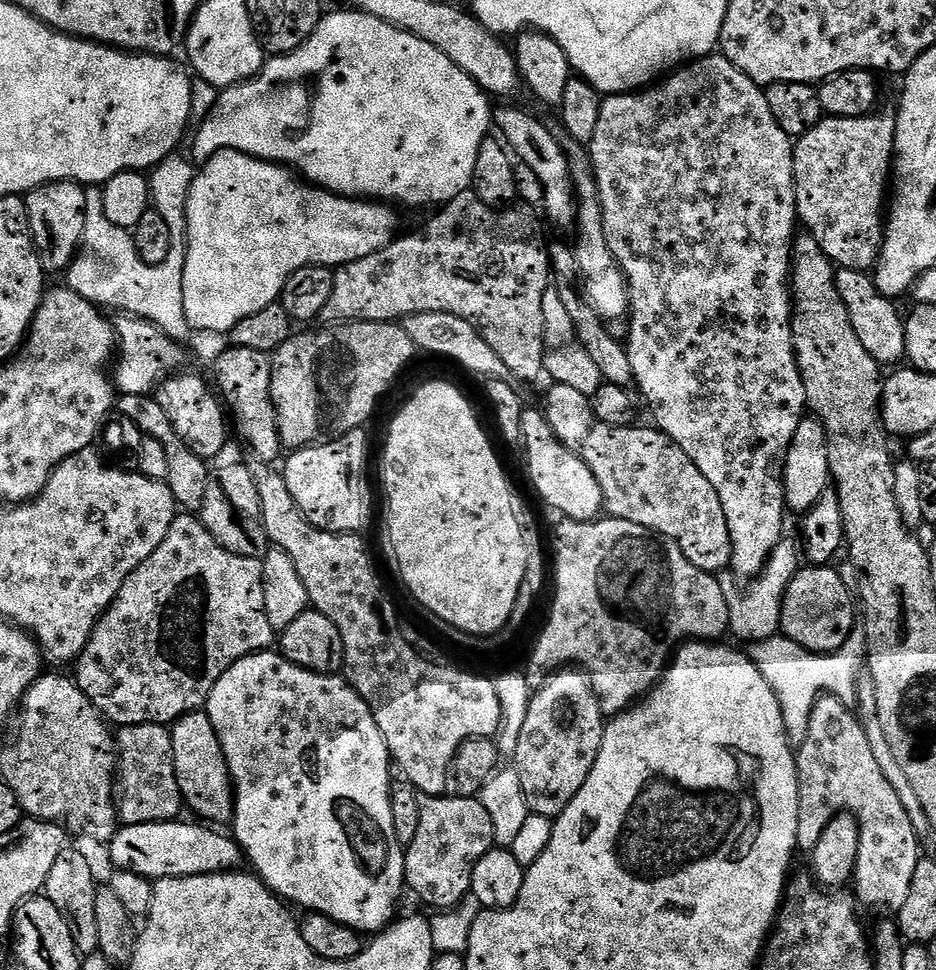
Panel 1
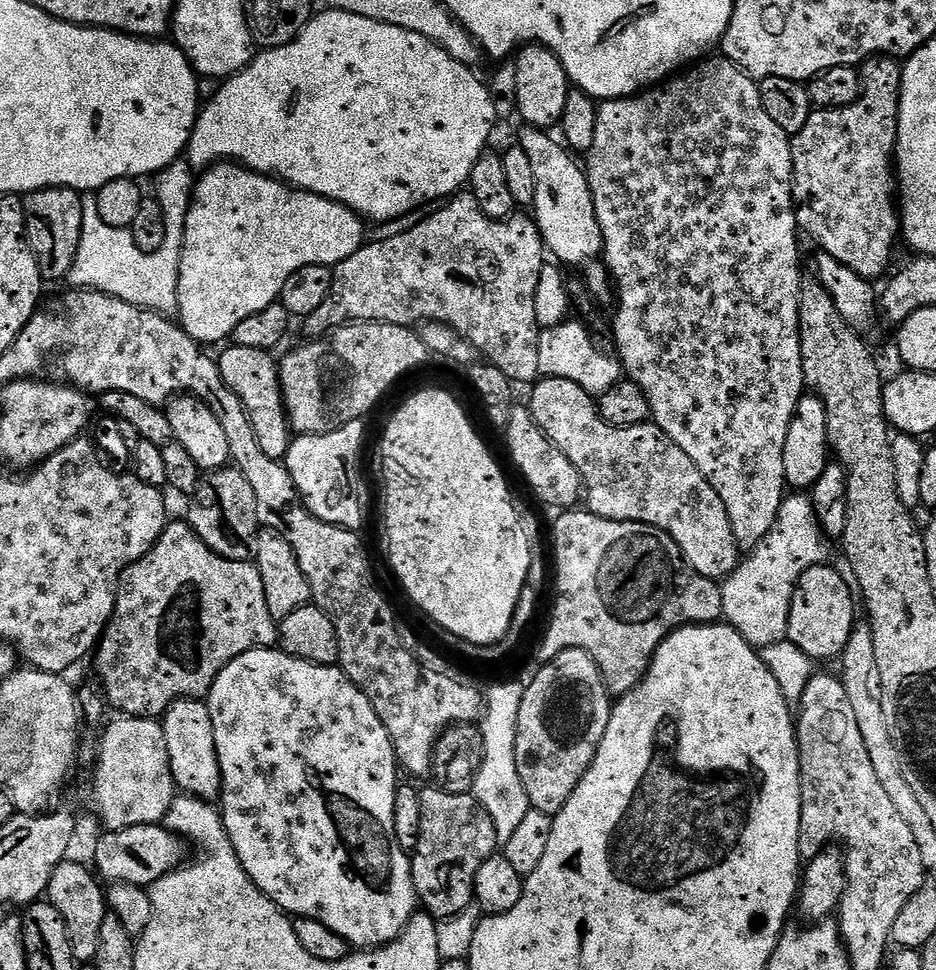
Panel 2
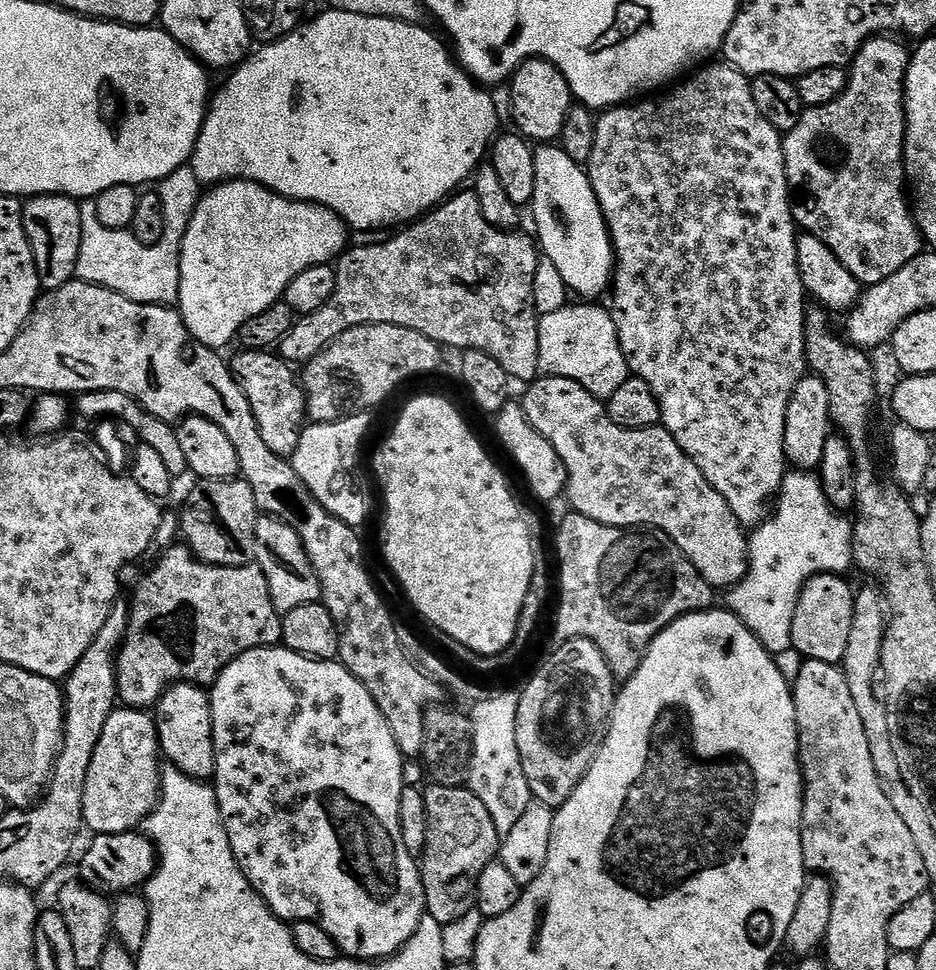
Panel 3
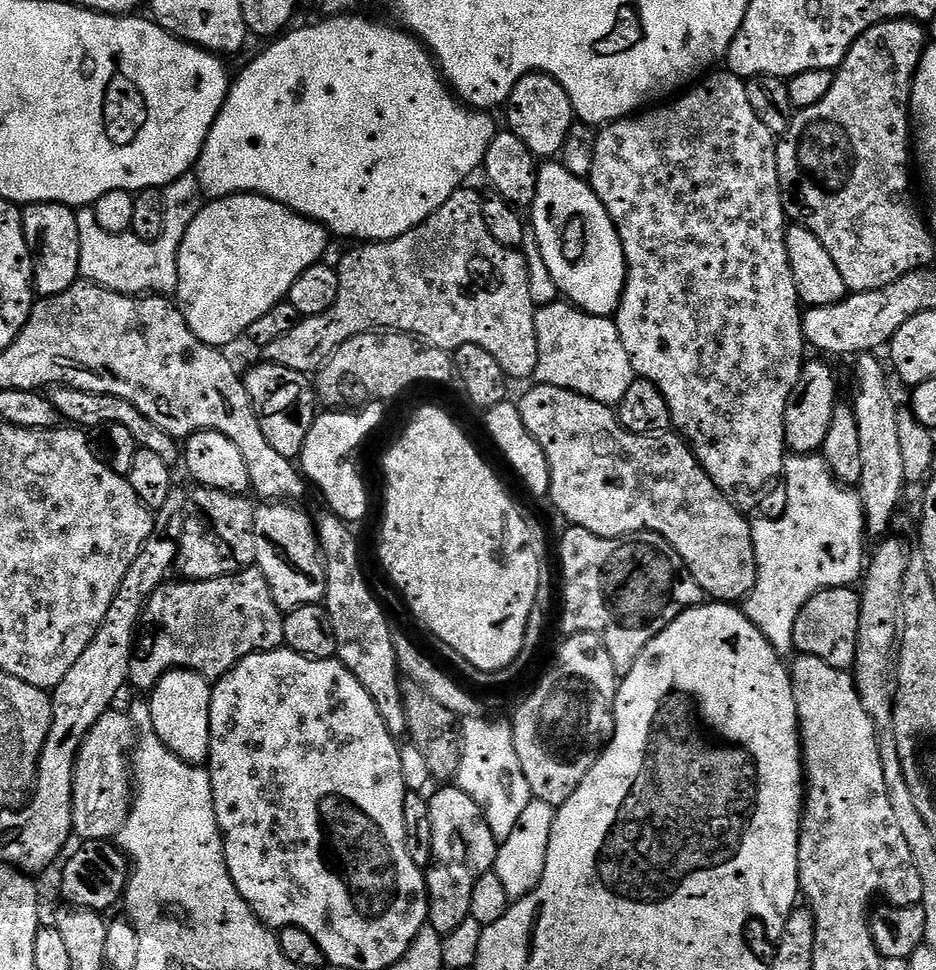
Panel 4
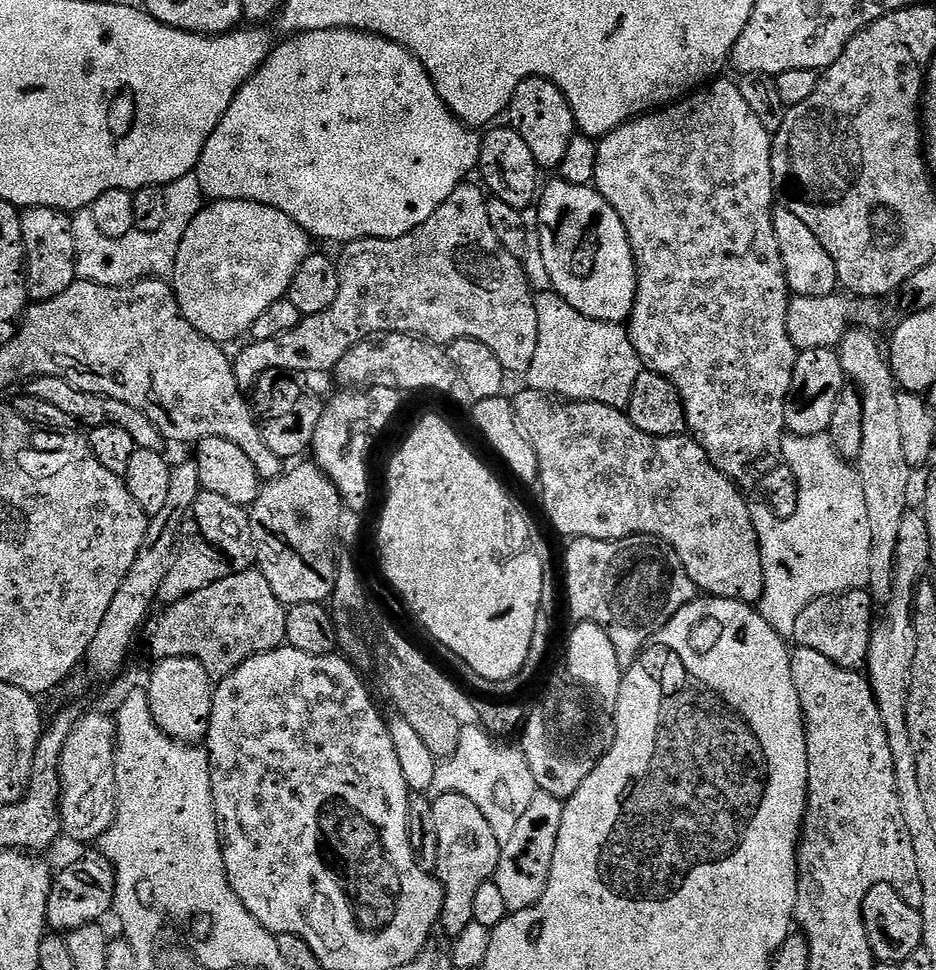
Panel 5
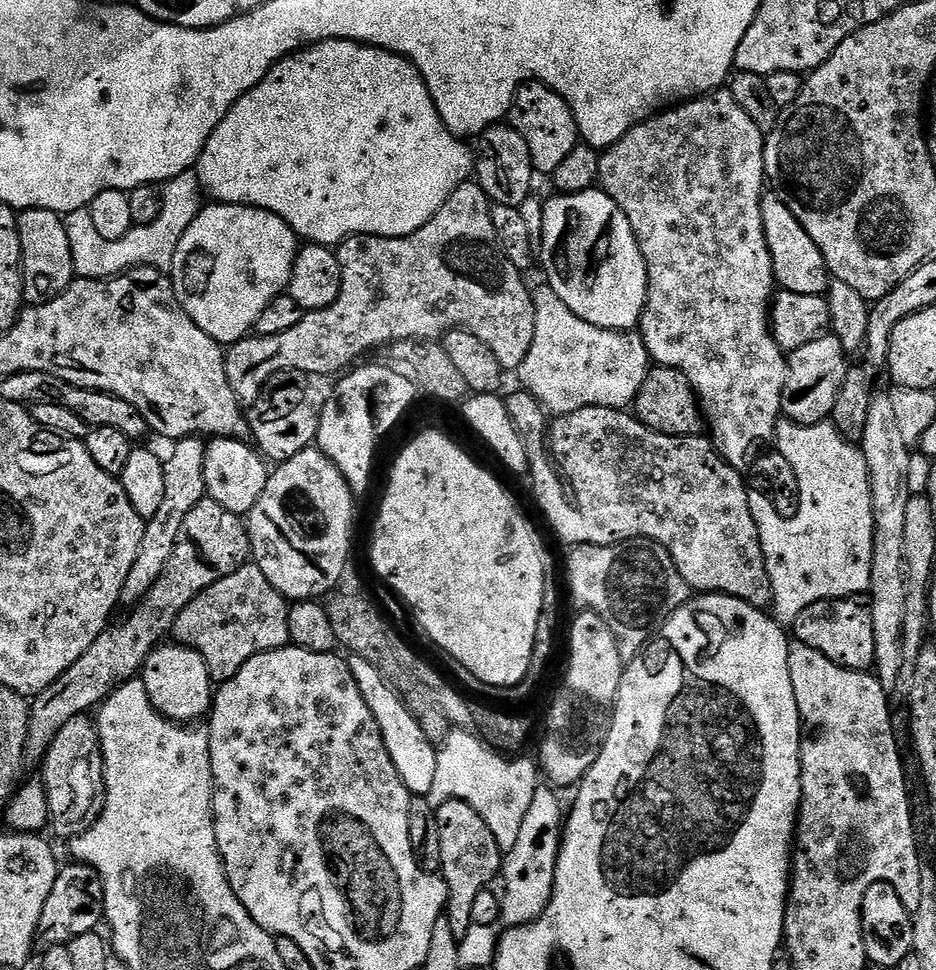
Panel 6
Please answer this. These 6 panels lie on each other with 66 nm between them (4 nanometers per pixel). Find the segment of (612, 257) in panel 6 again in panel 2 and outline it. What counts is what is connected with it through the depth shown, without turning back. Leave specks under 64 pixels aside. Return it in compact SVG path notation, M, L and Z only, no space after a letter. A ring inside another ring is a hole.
M521 127L518 147L526 150L526 155L530 157L530 166L534 169L534 187L538 189L538 194L534 194L534 219L536 225L540 227L540 236L544 239L545 249L557 256L555 259L561 265L584 264L587 260L592 260L601 255L604 251L604 239L598 226L598 218L594 214L594 198L588 185L588 174L583 167L576 165L577 157L559 139L551 140L547 131L539 128Z

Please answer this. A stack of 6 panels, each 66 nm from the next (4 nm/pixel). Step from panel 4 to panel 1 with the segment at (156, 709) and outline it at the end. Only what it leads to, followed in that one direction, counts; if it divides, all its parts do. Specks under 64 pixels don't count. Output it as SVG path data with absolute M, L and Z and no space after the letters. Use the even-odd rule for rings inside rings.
M201 710L181 716L170 728L174 746L174 770L180 794L185 805L197 812L201 821L212 826L224 826L234 815L234 789L228 763L222 754L218 734L210 722L207 711Z

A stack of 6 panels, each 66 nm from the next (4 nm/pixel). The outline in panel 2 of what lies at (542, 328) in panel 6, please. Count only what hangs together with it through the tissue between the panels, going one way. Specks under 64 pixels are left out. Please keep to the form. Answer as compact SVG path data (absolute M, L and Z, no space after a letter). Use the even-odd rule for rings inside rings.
M567 320L557 327L543 329L539 340L540 374L543 377L562 377L580 384L588 394L598 398L622 378L622 365L611 353L598 350L588 327L581 321Z

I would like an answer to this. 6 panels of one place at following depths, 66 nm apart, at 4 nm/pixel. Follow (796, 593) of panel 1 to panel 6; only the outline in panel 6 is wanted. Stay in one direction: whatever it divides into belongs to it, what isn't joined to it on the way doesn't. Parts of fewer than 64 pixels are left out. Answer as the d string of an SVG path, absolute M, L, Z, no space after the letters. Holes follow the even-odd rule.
M856 598L847 600L823 600L814 602L814 606L806 606L802 614L790 625L791 635L795 643L810 646L810 650L818 650L818 654L826 654L830 662L843 668L869 671L875 665L874 654L874 618L871 607Z

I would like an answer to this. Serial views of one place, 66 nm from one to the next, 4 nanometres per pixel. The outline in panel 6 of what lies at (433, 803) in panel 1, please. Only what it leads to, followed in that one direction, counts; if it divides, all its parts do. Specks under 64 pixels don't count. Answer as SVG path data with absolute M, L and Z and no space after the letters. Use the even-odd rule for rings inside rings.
M449 800L435 809L438 822L438 843L442 845L440 872L448 887L448 907L446 918L450 922L450 930L454 930L454 938L460 941L466 938L466 930L472 925L474 902L478 894L489 887L492 879L502 872L502 851L490 827L483 821L482 815L462 800Z

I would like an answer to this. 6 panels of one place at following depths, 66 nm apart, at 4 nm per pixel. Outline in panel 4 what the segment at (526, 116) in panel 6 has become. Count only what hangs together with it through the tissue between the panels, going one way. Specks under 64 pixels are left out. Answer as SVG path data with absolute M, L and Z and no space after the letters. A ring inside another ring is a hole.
M544 72L526 74L514 86L506 105L508 111L507 131L512 132L538 158L559 157L562 146L566 142L566 134L570 134L570 126L574 123L572 103L562 90L562 86L552 76Z

